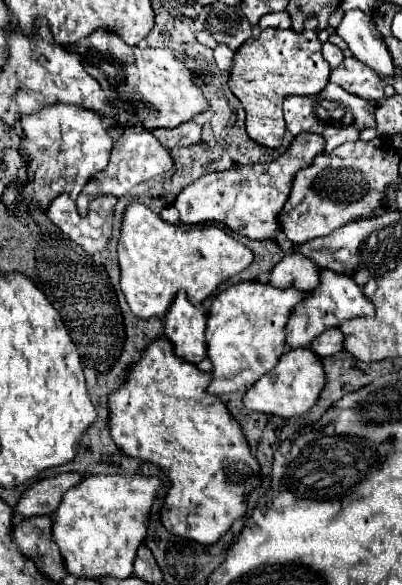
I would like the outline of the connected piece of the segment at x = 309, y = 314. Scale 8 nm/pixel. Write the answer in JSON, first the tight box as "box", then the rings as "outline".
{"box":[287,269,373,347],"outline":[[[331,269],[319,271],[319,285],[317,289],[309,291],[307,297],[293,309],[289,323],[287,323],[287,345],[291,347],[307,347],[317,335],[321,335],[325,329],[339,327],[341,321],[373,315],[373,303],[365,297],[361,287],[355,285],[351,277],[345,277],[343,273],[331,273]]]}

